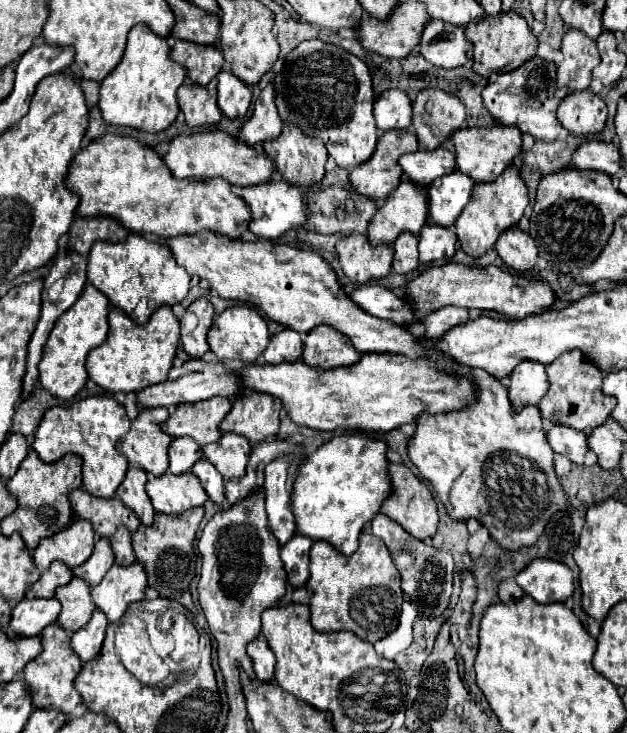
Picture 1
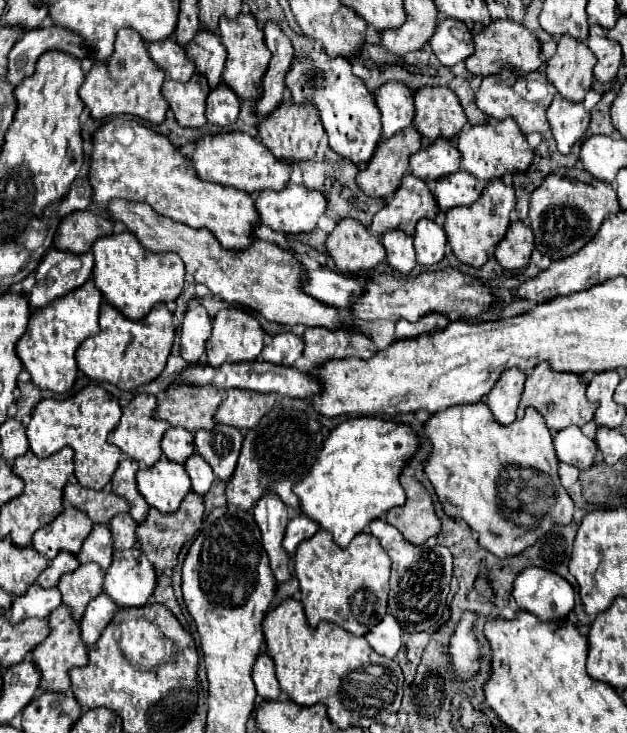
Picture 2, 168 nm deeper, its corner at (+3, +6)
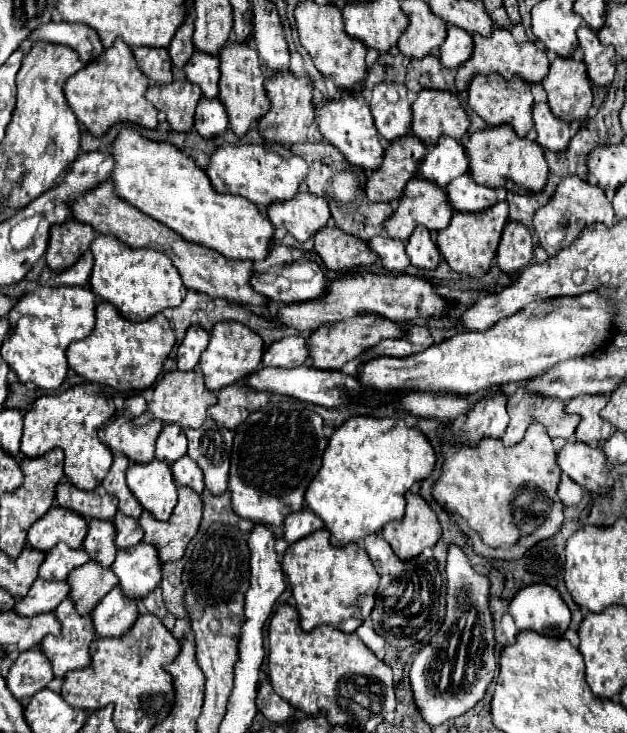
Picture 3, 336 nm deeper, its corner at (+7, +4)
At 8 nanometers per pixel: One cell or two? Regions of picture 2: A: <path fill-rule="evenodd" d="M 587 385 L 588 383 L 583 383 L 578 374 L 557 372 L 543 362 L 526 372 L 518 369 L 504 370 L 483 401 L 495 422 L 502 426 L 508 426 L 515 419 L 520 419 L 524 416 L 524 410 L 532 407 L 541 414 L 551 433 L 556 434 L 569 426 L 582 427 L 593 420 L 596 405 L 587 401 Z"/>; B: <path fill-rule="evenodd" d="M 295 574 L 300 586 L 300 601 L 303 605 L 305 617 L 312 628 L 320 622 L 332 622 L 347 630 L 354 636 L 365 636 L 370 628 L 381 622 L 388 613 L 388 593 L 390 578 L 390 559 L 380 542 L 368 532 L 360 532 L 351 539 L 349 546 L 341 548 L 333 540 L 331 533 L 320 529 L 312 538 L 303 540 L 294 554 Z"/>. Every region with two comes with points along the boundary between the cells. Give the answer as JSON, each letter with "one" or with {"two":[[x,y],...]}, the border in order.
{"A":{"two":[[525,372],[523,389],[515,413],[516,418]]},"B":"one"}

